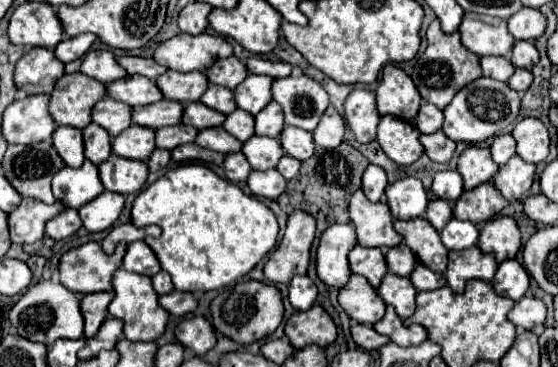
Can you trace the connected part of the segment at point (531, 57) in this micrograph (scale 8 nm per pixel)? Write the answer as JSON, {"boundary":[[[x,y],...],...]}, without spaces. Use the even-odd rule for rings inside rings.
{"boundary":[[[515,42],[511,52],[511,62],[515,68],[533,68],[539,62],[539,52],[533,42]]]}

